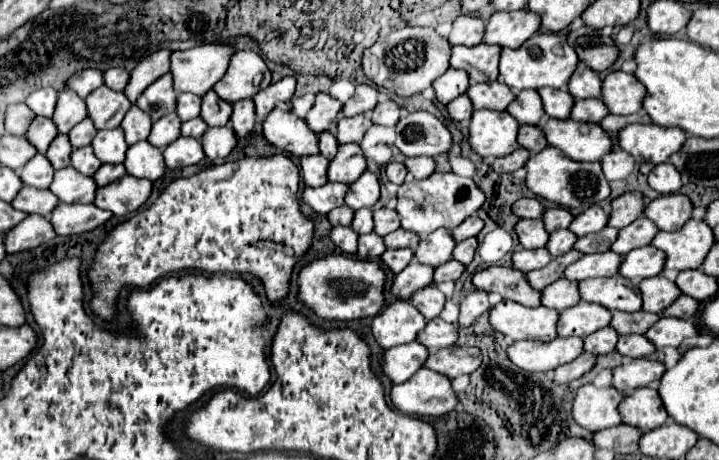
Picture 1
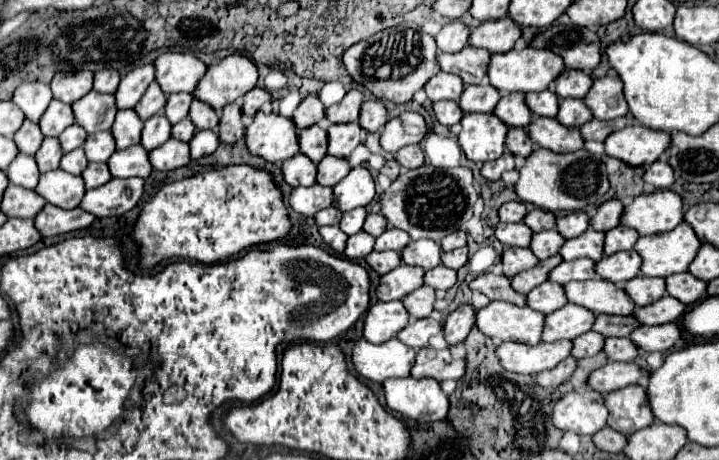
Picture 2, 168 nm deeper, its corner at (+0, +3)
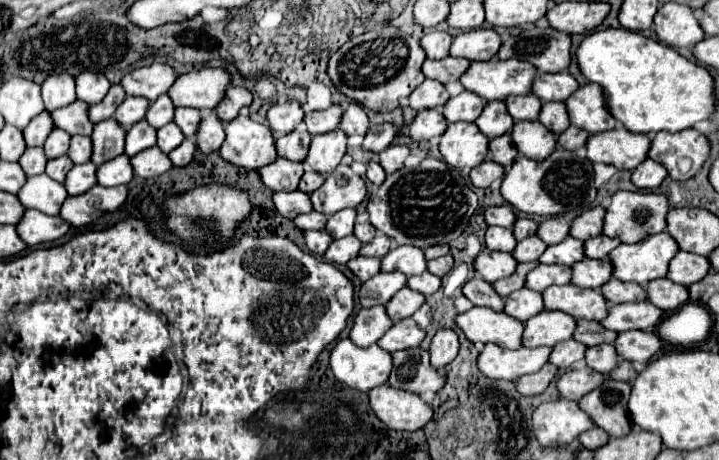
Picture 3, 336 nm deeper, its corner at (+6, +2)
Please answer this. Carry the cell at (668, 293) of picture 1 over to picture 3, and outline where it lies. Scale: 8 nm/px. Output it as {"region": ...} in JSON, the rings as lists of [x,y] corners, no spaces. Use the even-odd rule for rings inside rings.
{"region":[[[618,278],[608,280],[602,286],[602,292],[606,294],[606,300],[610,306],[622,304],[622,302],[644,302],[648,298],[646,288],[634,282],[622,282]]]}

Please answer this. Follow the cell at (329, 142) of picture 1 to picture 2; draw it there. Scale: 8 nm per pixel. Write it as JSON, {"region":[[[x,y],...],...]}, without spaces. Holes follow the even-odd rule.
{"region":[[[310,125],[302,131],[298,131],[298,141],[300,141],[300,153],[318,163],[326,155],[326,145],[328,137],[326,131],[320,129],[318,125]]]}

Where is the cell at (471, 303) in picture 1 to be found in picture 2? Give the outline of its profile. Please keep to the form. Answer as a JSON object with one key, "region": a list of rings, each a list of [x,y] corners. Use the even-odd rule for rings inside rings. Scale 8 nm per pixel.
{"region":[[[462,305],[448,315],[448,319],[444,323],[444,339],[446,339],[448,347],[462,343],[468,337],[470,329],[474,325],[474,317],[476,317],[476,311],[470,305]]]}

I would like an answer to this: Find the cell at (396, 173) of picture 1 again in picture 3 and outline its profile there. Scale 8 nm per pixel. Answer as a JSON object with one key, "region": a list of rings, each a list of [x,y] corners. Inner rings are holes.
{"region":[[[370,160],[370,162],[368,162],[368,172],[366,172],[366,178],[368,178],[372,184],[380,186],[380,184],[384,182],[384,178],[386,178],[386,172],[382,170],[382,166],[380,166],[376,160]]]}

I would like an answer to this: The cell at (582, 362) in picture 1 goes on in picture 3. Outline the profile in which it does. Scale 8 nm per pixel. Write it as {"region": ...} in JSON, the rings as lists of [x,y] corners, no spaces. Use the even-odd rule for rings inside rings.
{"region":[[[546,364],[542,366],[538,372],[534,374],[528,374],[528,376],[522,376],[516,386],[518,386],[518,392],[520,394],[526,394],[526,396],[536,396],[540,392],[544,392],[548,388],[548,384],[552,382],[552,378],[558,374],[558,368],[554,364]]]}

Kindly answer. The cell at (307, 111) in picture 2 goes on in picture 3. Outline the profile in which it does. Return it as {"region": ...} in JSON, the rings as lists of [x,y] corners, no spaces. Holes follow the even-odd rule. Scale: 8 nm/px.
{"region":[[[300,102],[272,104],[272,108],[268,110],[268,122],[275,139],[296,130],[302,124],[302,120],[304,120],[304,110]]]}

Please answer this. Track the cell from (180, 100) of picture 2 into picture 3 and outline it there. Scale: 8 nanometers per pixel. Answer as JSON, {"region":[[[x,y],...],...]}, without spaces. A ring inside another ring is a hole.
{"region":[[[162,94],[162,96],[148,108],[146,120],[158,130],[158,128],[162,128],[164,124],[172,122],[174,110],[176,110],[176,108],[174,108],[174,102],[170,100],[170,96],[168,96],[168,94]]]}

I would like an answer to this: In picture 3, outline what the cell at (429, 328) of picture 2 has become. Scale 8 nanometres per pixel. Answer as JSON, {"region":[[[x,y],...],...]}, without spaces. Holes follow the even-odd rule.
{"region":[[[404,318],[404,320],[396,322],[378,340],[378,346],[384,348],[384,350],[388,350],[388,352],[398,352],[398,350],[406,350],[406,348],[420,346],[424,338],[426,338],[426,332],[412,318]]]}

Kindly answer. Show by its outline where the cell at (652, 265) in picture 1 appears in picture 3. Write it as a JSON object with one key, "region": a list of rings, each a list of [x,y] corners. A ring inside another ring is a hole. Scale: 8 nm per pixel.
{"region":[[[586,258],[582,262],[576,262],[572,270],[574,270],[572,284],[582,286],[582,288],[600,288],[612,278],[614,266],[610,264],[610,258],[602,258],[602,260]]]}

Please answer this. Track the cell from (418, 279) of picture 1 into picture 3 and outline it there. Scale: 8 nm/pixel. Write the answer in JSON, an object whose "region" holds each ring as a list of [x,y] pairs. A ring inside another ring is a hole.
{"region":[[[380,272],[374,278],[366,280],[360,288],[360,304],[364,308],[386,304],[398,290],[406,286],[406,276],[402,272]]]}

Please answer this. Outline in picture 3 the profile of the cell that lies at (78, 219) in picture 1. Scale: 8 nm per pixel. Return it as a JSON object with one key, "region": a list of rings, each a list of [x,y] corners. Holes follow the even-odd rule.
{"region":[[[26,210],[16,228],[20,238],[28,246],[34,246],[40,242],[52,242],[62,238],[70,230],[70,224],[60,216],[46,216],[38,210]]]}

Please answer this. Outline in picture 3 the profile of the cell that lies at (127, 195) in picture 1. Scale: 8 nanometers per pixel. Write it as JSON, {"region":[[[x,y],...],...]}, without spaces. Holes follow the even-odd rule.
{"region":[[[94,186],[84,194],[78,196],[68,196],[60,216],[66,218],[72,226],[86,226],[90,224],[90,218],[96,212],[114,212],[118,210],[128,196],[126,186],[114,186],[114,188],[104,188],[104,186]]]}

